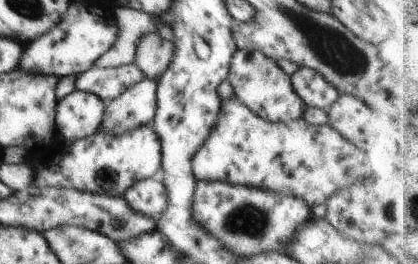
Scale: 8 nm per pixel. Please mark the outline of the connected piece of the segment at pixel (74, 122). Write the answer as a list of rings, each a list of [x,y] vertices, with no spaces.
[[[74,90],[57,102],[56,109],[57,135],[71,142],[98,132],[106,103],[93,93]]]

